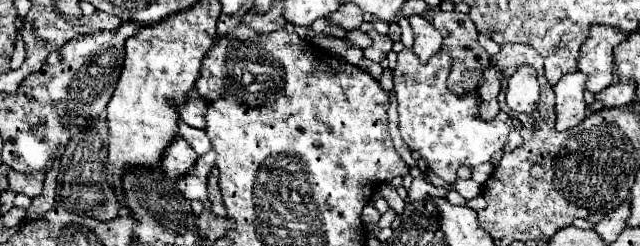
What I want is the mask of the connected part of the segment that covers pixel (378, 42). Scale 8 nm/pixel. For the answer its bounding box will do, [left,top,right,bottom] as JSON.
[363,28,393,62]

